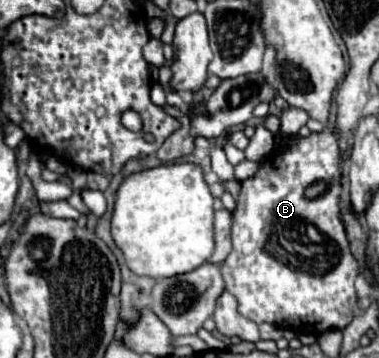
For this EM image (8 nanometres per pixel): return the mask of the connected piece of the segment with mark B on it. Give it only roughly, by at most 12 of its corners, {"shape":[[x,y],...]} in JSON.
{"shape":[[330,128],[242,182],[224,286],[256,324],[344,330],[360,264]]}

